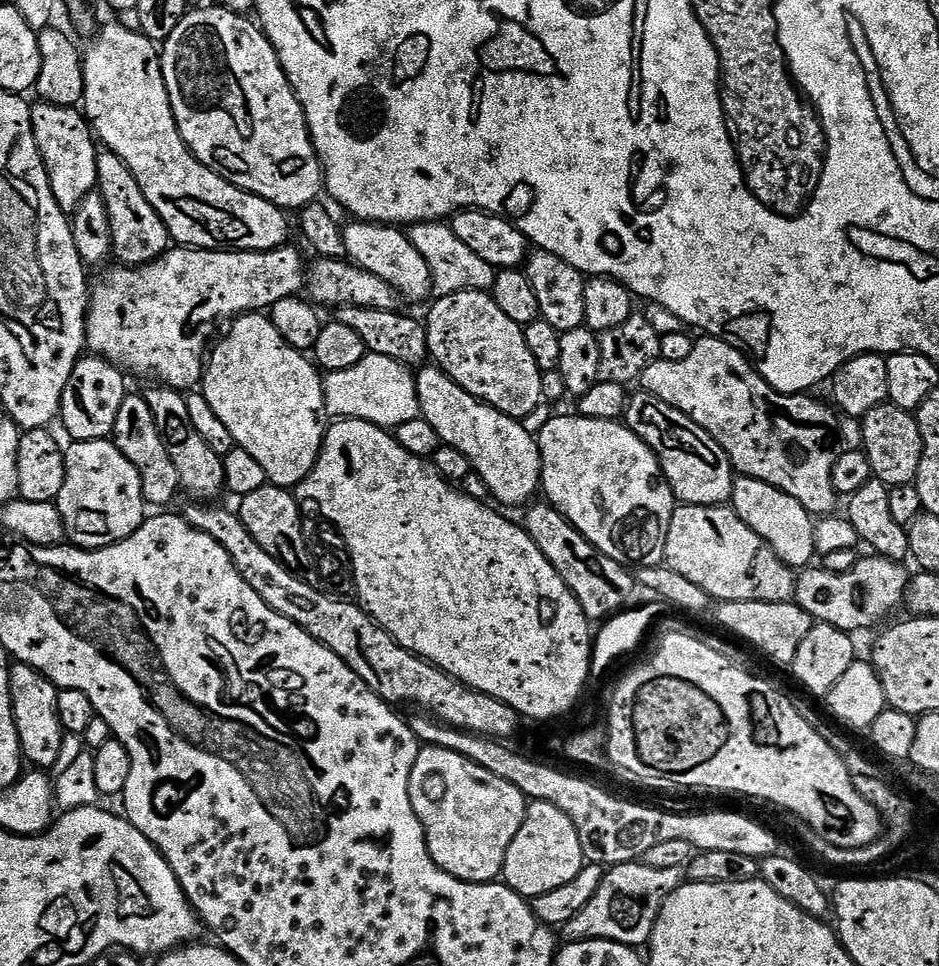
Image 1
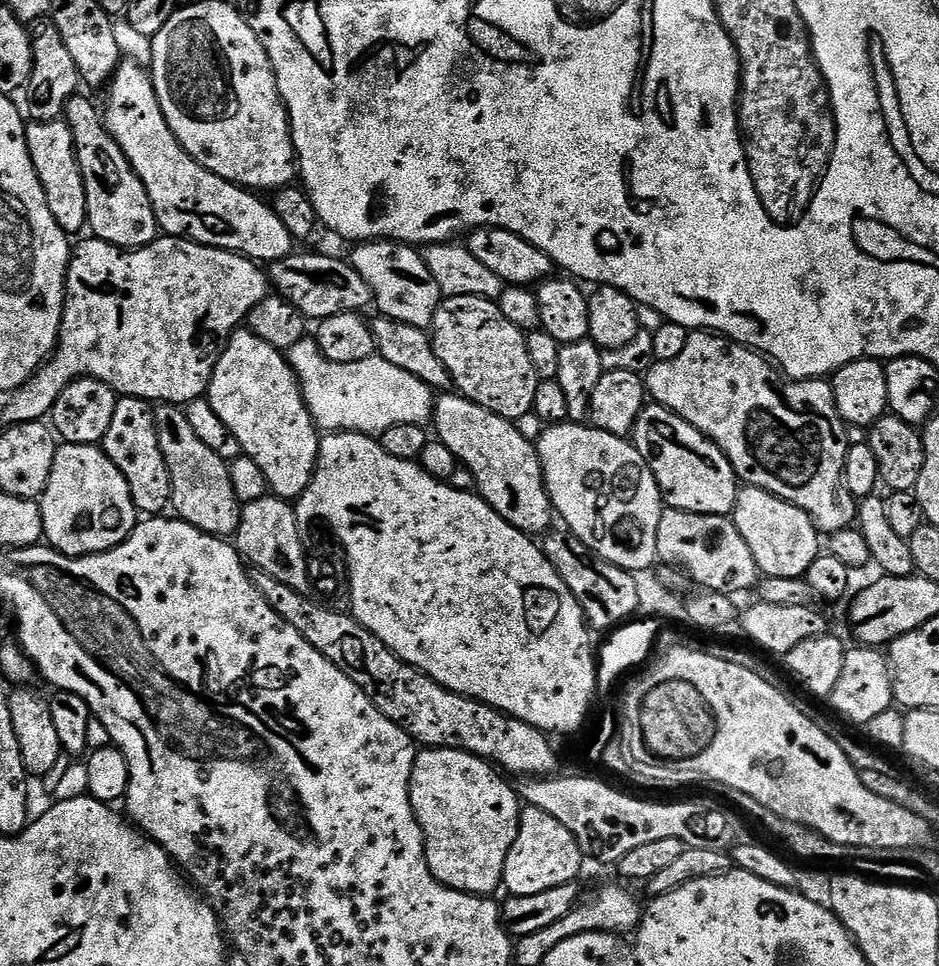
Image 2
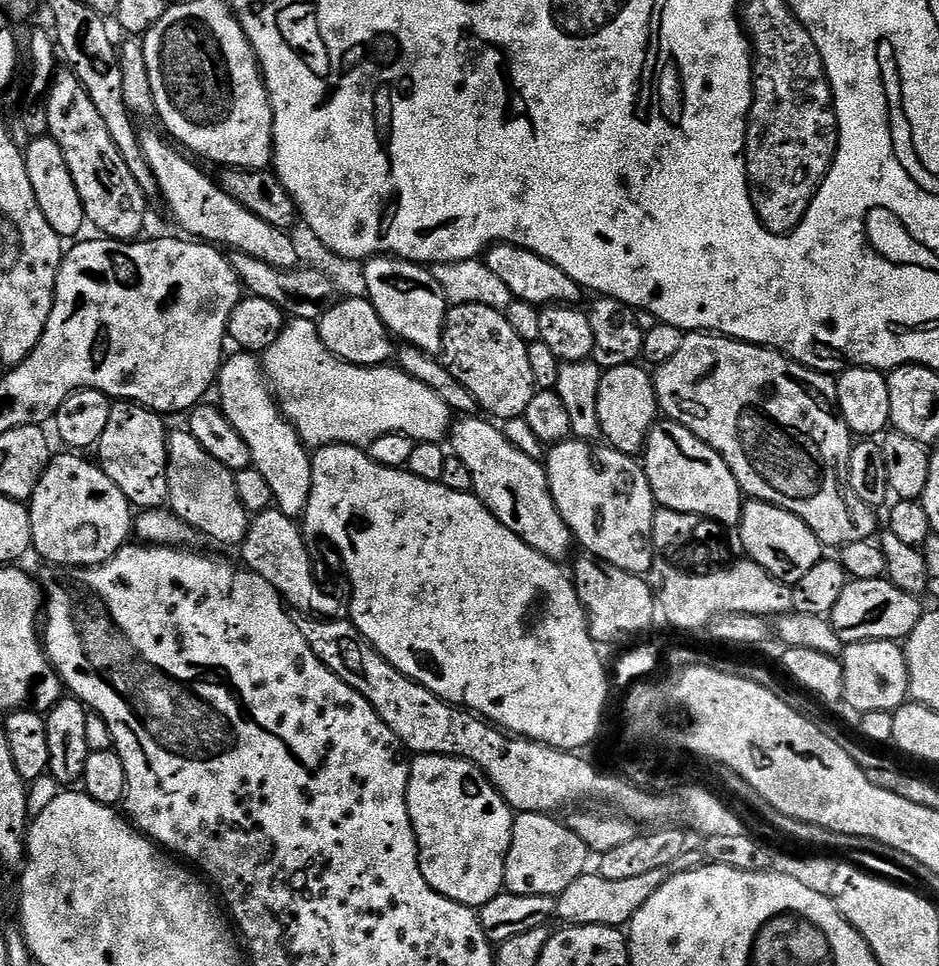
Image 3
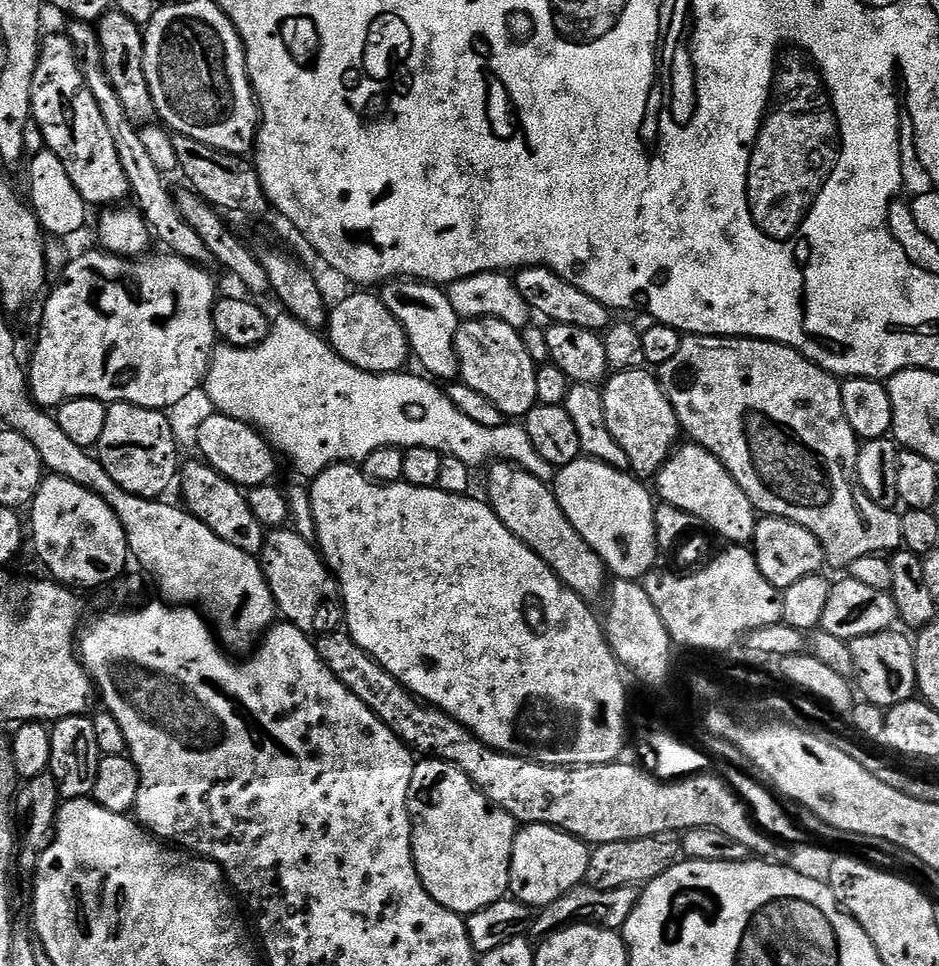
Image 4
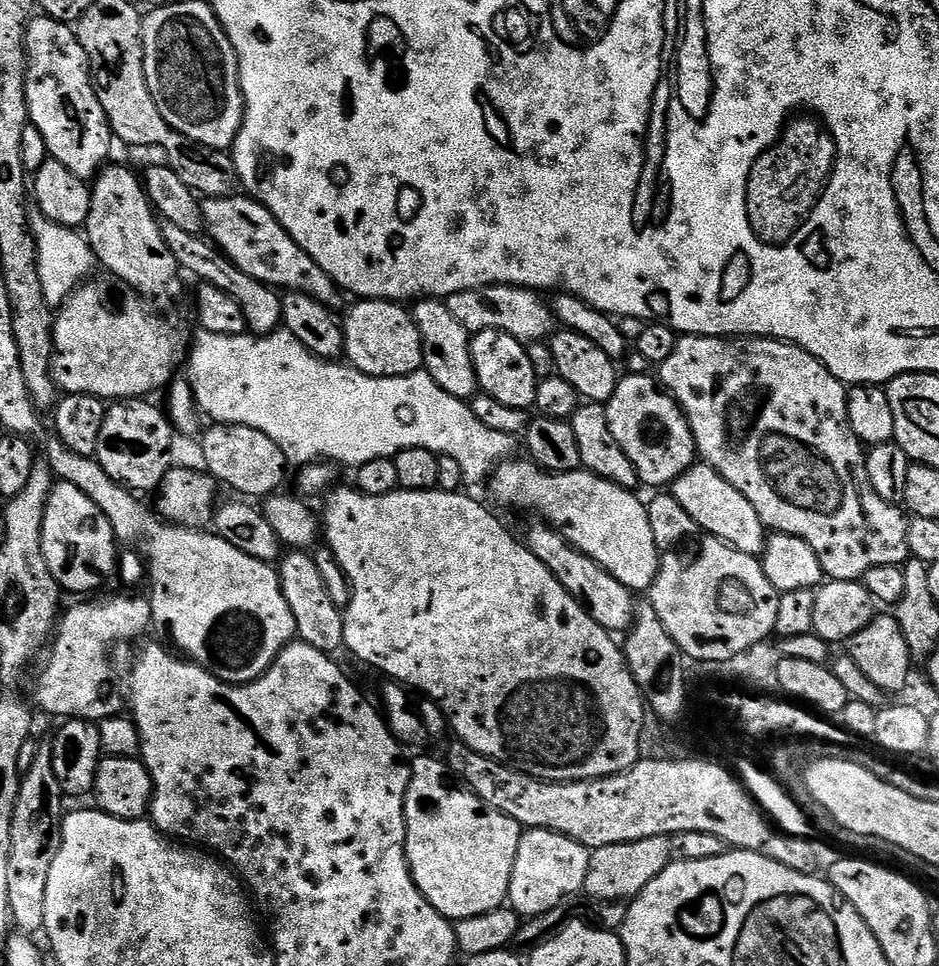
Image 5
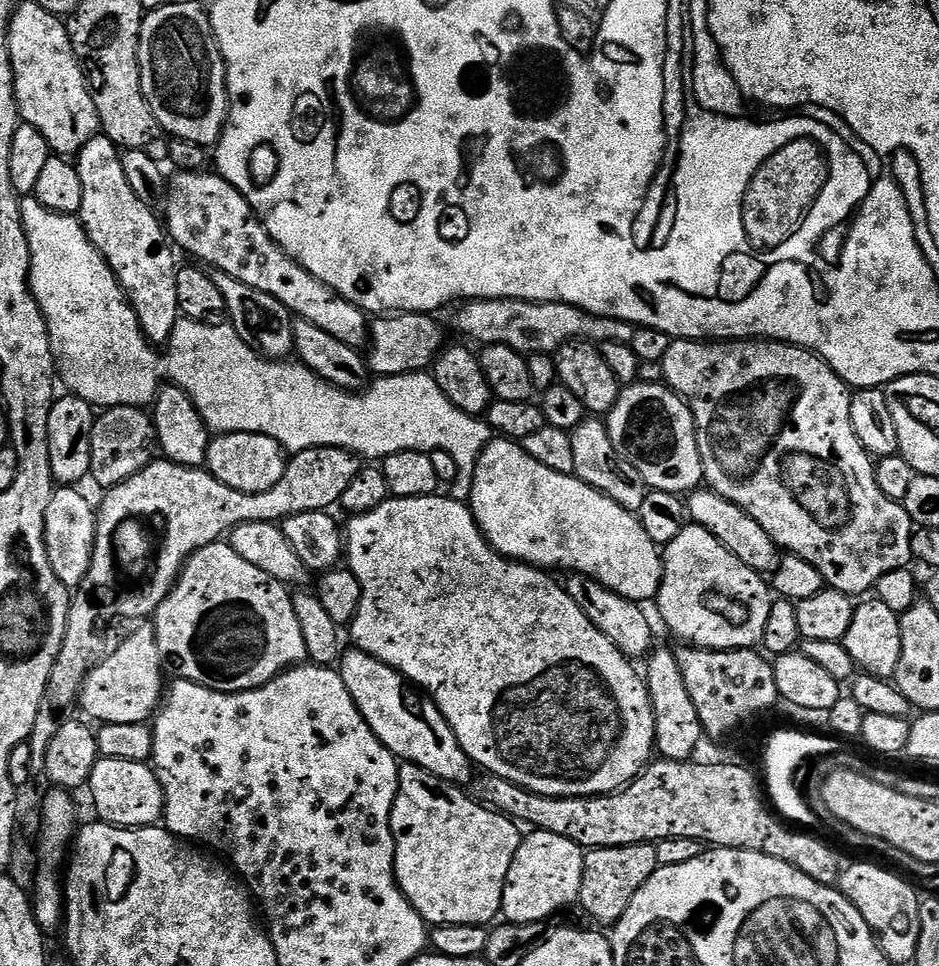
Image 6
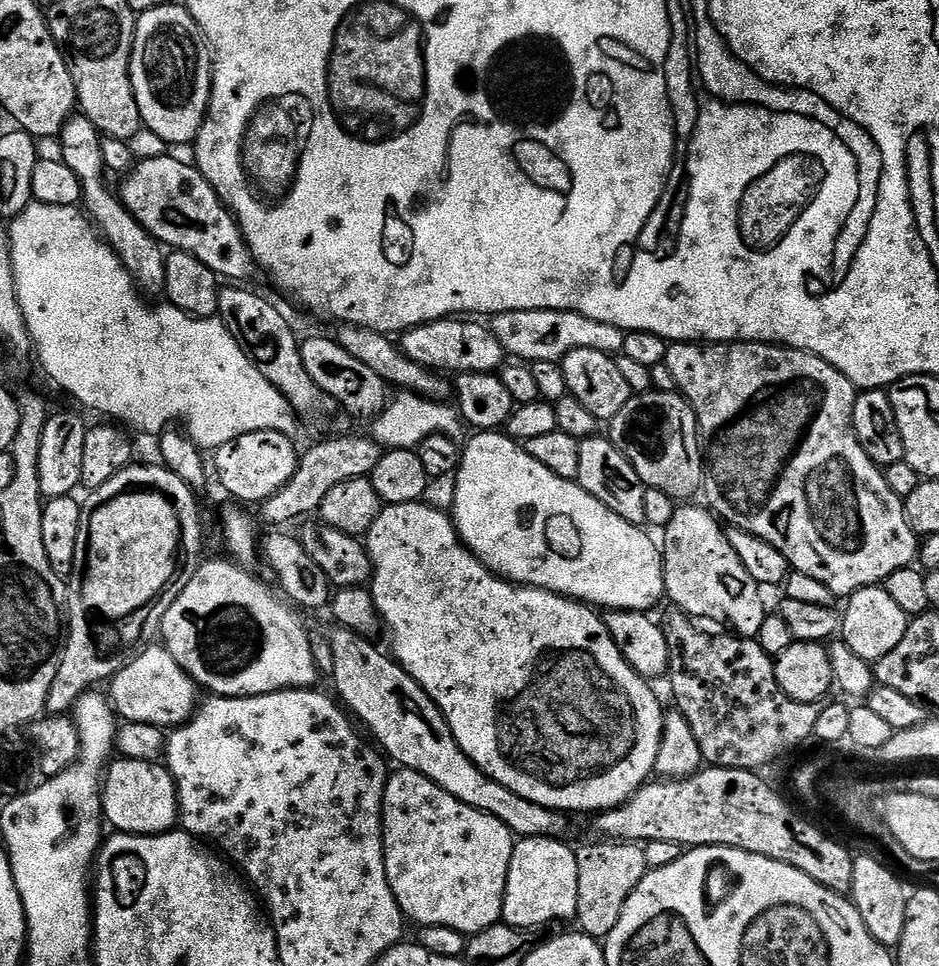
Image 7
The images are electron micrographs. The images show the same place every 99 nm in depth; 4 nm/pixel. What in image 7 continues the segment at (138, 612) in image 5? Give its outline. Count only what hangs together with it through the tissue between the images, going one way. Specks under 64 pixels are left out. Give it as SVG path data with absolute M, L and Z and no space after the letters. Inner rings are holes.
M160 642L149 643L143 651L133 655L131 662L112 677L110 687L113 708L119 719L129 724L149 724L175 730L196 715L198 685L190 678L190 674L186 674L186 670L182 670L182 666L178 666L178 662L174 662L174 658Z

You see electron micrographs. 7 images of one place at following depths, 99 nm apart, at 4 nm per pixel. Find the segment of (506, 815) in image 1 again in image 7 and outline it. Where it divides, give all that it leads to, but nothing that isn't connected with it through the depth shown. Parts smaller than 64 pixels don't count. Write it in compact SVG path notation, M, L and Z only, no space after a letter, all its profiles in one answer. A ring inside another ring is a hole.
M400 768L389 775L388 785L384 787L384 865L386 866L386 878L390 882L390 890L409 921L417 920L417 925L420 926L429 924L450 926L465 934L475 934L501 923L504 915L506 878L510 870L510 858L514 854L516 841L517 837L512 835L512 831L505 824L498 822L498 818L494 818L482 810L474 810L470 806L466 806L466 802L458 802L458 798L446 794L446 790L442 790L442 786L430 782L430 778L409 768Z

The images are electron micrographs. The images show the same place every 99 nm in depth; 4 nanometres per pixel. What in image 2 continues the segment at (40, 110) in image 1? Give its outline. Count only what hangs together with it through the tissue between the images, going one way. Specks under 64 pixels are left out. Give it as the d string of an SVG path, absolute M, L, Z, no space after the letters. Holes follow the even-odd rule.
M64 119L50 122L32 122L26 127L26 146L30 150L30 162L34 162L34 170L38 174L38 182L42 182L42 190L46 194L46 206L50 206L50 214L54 214L54 222L62 226L69 234L85 231L88 228L88 207L86 206L86 186L82 182L82 170L78 166L74 134Z

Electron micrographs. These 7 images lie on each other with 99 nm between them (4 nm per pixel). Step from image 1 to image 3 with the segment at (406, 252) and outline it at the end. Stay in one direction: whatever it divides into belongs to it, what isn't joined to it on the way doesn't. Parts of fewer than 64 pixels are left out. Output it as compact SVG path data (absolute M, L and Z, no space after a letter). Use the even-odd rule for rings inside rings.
M387 254L372 257L363 268L366 299L378 310L378 318L393 337L439 357L444 351L444 323L450 305L442 286L438 286L435 271Z

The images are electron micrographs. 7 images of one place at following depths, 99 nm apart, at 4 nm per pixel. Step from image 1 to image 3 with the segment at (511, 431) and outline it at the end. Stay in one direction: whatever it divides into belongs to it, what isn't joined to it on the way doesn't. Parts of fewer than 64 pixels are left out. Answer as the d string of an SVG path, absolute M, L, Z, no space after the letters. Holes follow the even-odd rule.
M479 415L457 419L450 432L451 451L466 464L473 476L471 491L491 510L494 518L498 518L498 522L502 522L502 526L506 526L506 530L518 534L518 538L522 538L522 542L526 542L526 546L538 550L538 554L542 554L546 558L564 562L564 559L572 552L572 544L574 548L574 537L556 505L556 497L550 487L549 469L547 472L541 461L522 454L522 450L518 450L518 446L511 444L506 438L503 427L497 426L491 419L480 419Z

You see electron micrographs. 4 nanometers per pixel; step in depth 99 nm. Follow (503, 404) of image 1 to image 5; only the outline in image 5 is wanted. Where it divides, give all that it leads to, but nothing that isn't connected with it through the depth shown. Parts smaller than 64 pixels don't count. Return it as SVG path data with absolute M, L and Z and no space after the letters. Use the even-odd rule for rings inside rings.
M482 330L470 340L470 358L479 391L490 398L498 398L505 406L531 409L536 402L536 394L541 377L534 374L530 354L525 341L514 338L502 330Z

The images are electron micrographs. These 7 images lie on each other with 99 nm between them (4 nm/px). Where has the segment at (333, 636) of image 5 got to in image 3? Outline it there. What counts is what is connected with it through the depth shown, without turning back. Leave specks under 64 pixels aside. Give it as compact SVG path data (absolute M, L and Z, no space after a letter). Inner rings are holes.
M279 510L255 513L251 517L242 545L245 560L243 563L247 571L256 572L266 578L266 582L274 586L280 599L293 613L321 620L341 619L346 612L345 605L343 608L338 597L320 589L320 584L312 573L312 556L308 553L308 544L304 539L305 533L293 517L282 514Z

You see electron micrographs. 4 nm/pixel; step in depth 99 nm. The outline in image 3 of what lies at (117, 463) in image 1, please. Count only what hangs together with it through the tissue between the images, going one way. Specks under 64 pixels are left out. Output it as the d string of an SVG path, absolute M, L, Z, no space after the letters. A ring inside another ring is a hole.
M80 454L64 455L68 456L53 455L28 504L32 548L52 566L97 568L129 543L134 532L134 509L99 463L91 464Z

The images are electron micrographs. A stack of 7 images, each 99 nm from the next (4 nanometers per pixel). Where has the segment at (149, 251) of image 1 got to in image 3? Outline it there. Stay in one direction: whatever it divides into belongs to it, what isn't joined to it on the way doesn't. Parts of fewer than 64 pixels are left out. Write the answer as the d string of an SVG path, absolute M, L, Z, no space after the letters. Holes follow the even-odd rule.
M71 70L57 71L52 78L52 87L46 93L48 106L48 135L62 146L62 158L66 158L66 166L70 166L70 178L74 178L74 186L78 186L78 198L82 198L84 219L89 225L97 228L109 240L132 242L141 235L144 219L148 216L149 197L144 195L142 186L134 182L134 174L122 162L122 154L118 154L118 146L114 146L114 138L110 138L110 130L106 130L106 122L98 115L98 106L90 102L90 94L78 82Z

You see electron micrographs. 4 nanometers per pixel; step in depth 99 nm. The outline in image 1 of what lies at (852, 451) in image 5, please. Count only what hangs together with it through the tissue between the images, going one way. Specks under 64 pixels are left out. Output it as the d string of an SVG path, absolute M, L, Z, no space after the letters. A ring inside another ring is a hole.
M707 334L696 340L694 350L690 350L683 362L658 359L646 366L638 384L643 391L654 394L654 398L662 398L662 402L674 406L674 410L682 410L686 418L702 426L702 430L706 430L706 434L710 434L710 438L714 438L714 442L726 450L733 469L739 475L761 480L775 488L782 485L784 491L794 493L796 501L813 517L819 518L837 511L838 493L834 490L832 471L838 452L832 449L832 439L837 439L840 420L831 407L828 409L812 394L791 396L774 390L757 374L747 356L725 340Z

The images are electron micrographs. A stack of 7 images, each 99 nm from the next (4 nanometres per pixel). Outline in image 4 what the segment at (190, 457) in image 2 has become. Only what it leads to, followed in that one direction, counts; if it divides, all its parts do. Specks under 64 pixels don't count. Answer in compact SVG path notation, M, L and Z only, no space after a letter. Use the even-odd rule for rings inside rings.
M195 459L185 468L183 465L178 472L178 489L184 495L183 507L197 516L203 524L210 526L210 530L214 530L214 534L218 534L222 542L230 542L230 546L238 546L238 550L259 553L264 547L266 530L260 525L258 518L254 518L247 495L236 484L222 478L222 474L215 472L203 459Z

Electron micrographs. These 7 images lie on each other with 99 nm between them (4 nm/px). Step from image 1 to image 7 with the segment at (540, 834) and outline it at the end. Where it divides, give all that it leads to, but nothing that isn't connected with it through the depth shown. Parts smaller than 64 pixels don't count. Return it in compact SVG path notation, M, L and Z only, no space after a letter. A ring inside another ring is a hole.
M555 836L517 839L510 858L504 891L503 923L515 928L544 928L555 920L571 921L578 910L578 862L576 852Z

